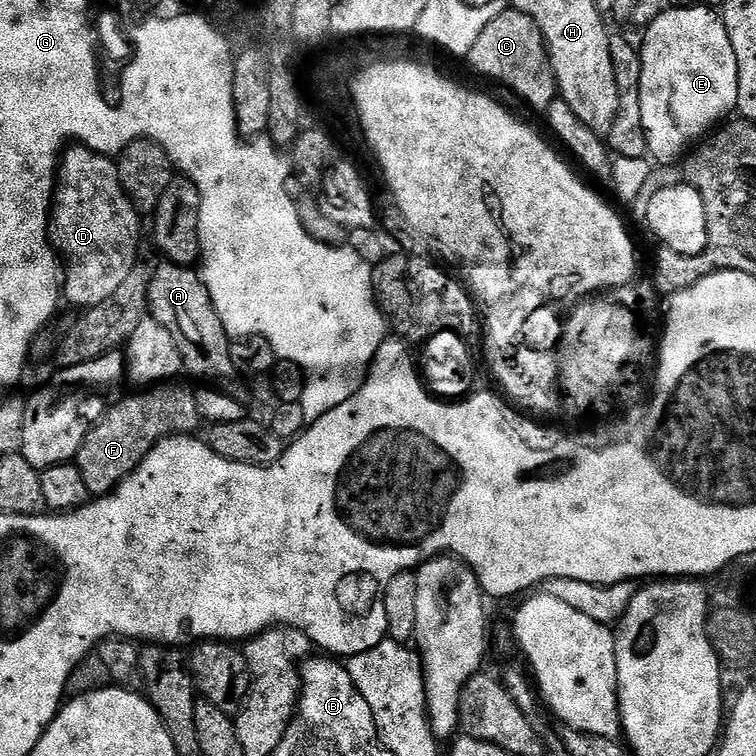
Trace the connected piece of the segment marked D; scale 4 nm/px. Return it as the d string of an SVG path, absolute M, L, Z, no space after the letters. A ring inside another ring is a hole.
M83 146L65 147L58 165L58 183L52 197L52 214L48 218L48 239L52 247L66 261L66 284L62 296L76 307L76 310L87 310L98 306L98 302L106 302L122 282L126 282L126 274L137 267L136 255L140 252L140 220L141 213L130 202L130 198L122 190L122 182L118 178L116 160L111 156L103 156Z

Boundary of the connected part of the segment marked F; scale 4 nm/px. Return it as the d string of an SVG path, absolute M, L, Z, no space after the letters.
M161 382L147 390L137 391L140 392L137 396L125 395L109 407L98 423L92 425L74 463L82 470L82 479L93 497L107 496L112 489L118 487L131 472L135 472L142 458L146 458L146 454L150 454L152 447L160 440L166 439L167 436L186 436L195 433L196 427L201 427L195 391L184 384L176 383L180 382Z

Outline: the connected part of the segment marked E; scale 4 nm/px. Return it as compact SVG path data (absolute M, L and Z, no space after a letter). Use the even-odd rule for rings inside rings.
M669 7L667 12L654 18L654 22L647 25L643 32L644 45L641 43L638 48L642 62L640 101L648 156L657 165L672 166L689 151L688 144L695 145L701 138L707 137L717 125L737 111L738 58L721 13L710 8Z

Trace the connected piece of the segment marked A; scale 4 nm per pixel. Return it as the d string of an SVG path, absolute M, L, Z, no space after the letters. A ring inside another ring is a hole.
M167 262L155 265L148 287L148 310L151 319L170 330L170 338L174 338L178 346L185 373L189 372L194 379L200 380L196 382L219 388L237 398L243 397L246 384L234 366L233 341L226 326L222 326L222 318L218 318L218 310L214 310L203 275L195 267Z

